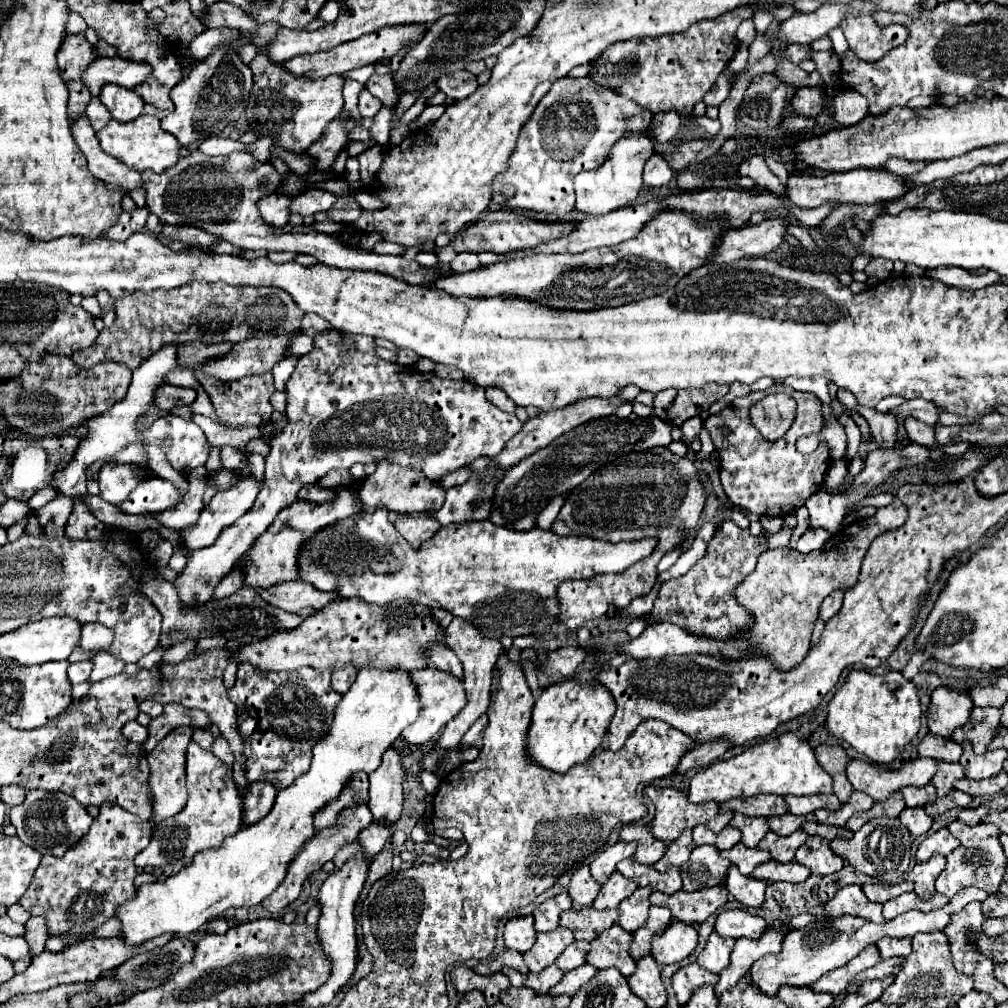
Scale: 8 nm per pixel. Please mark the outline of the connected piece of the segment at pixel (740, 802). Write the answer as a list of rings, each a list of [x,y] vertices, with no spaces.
[[[762,794],[754,798],[734,798],[734,800],[720,804],[720,808],[740,812],[744,816],[772,816],[772,814],[788,812],[784,798],[770,796],[770,794]]]

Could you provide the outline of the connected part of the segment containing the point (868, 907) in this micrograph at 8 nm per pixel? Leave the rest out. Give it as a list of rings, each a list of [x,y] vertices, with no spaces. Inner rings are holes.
[[[850,884],[850,886],[844,886],[842,890],[838,890],[838,894],[824,908],[834,918],[842,916],[842,914],[850,914],[850,916],[866,918],[876,924],[886,922],[882,916],[882,904],[870,902],[858,884]]]

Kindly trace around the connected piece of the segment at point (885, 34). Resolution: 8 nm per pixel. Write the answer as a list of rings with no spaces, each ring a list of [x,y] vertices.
[[[848,16],[848,20],[842,20],[840,26],[852,52],[856,52],[856,56],[866,62],[880,60],[880,56],[904,44],[908,38],[908,28],[880,28],[872,16]]]

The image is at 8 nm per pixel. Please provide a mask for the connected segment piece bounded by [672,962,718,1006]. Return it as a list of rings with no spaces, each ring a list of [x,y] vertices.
[[[696,962],[694,964],[686,964],[682,966],[674,976],[672,976],[672,988],[676,992],[676,998],[678,998],[678,1004],[684,1006],[692,992],[704,984],[716,984],[718,980],[718,974],[712,974],[704,968],[700,968]]]

